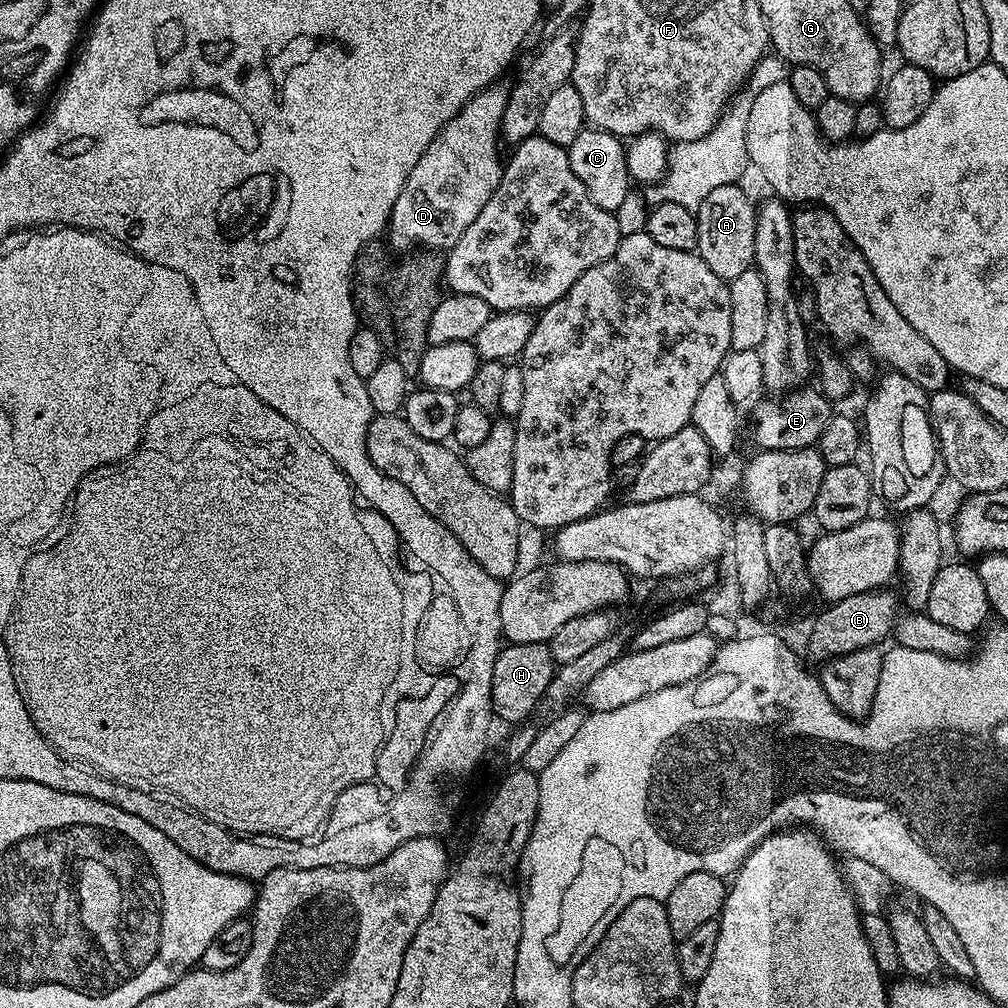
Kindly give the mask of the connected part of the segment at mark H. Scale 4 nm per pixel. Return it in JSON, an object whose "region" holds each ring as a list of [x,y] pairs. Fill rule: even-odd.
{"region":[[[547,643],[543,644],[510,644],[501,647],[494,662],[494,682],[492,683],[492,711],[511,726],[520,726],[539,704],[550,686],[550,678],[555,674],[558,665],[551,658]]]}

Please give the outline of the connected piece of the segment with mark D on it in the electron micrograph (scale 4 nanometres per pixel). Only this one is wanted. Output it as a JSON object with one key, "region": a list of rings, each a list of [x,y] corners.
{"region":[[[489,86],[474,94],[462,106],[459,113],[450,122],[444,124],[443,130],[426,146],[426,154],[418,158],[414,170],[410,170],[410,178],[406,178],[406,186],[402,186],[402,194],[398,194],[398,202],[394,202],[392,219],[388,222],[386,236],[392,239],[391,247],[397,248],[400,254],[408,254],[413,250],[447,250],[453,248],[462,238],[466,226],[478,218],[482,206],[490,202],[490,194],[500,181],[502,156],[496,147],[501,147],[500,119],[506,110],[508,88]]]}

